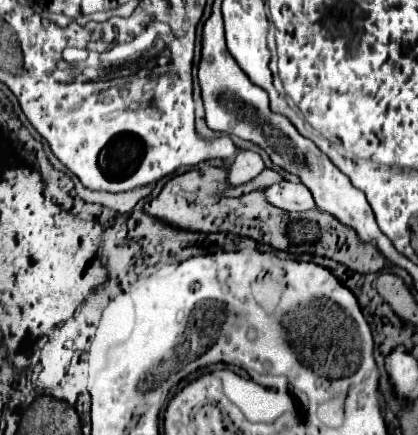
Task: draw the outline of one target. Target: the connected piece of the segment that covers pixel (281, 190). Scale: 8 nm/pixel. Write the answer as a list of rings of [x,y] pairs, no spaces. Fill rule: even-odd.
[[[280,182],[266,189],[265,196],[272,206],[286,212],[304,212],[314,208],[314,198],[304,184]]]

